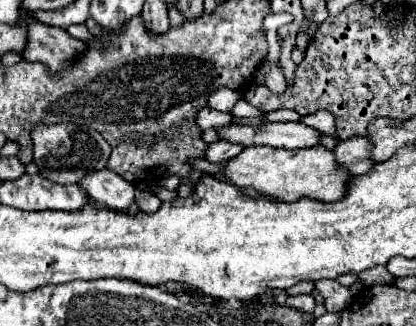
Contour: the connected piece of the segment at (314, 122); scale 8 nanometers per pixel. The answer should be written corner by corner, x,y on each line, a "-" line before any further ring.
317,111
313,115
305,115
301,117
301,123
307,123
309,127
321,131
321,133
327,133
327,135
335,135
335,119
331,113
325,113
325,111

